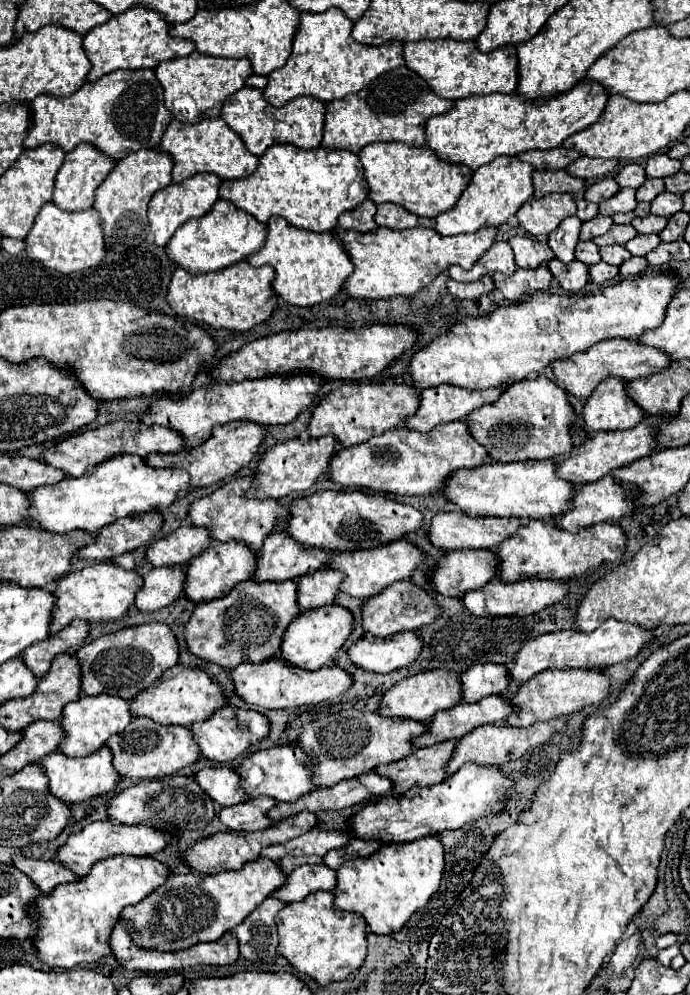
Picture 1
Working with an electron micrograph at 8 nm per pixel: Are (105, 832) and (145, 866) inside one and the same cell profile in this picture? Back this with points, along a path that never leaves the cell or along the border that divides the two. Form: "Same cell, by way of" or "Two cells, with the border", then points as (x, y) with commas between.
Two cells, with the border (83, 878), (88, 875), (96, 863), (116, 855), (152, 856)

